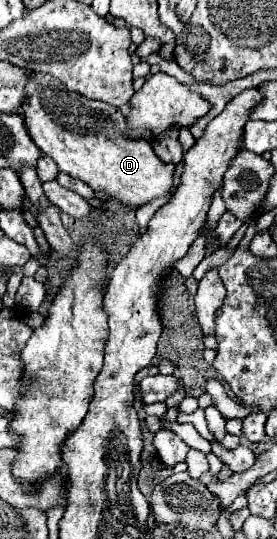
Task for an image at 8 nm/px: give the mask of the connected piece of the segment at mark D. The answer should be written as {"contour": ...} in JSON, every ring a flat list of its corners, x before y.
{"contour":[[37,72,29,74,23,116,33,142,55,160,59,172,83,180,93,190,119,200,123,206,137,210,155,198,173,194,175,164,163,162,153,152,149,140,129,140,127,120,117,106,69,92,53,76]]}

